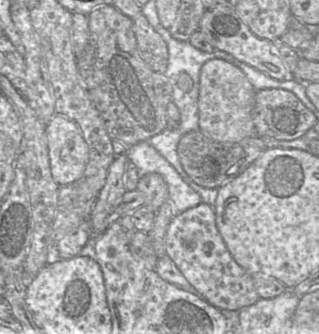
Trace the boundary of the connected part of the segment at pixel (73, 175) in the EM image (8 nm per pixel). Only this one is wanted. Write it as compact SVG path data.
M55 114L45 126L50 168L60 186L79 180L89 160L89 149L81 129L71 119Z

